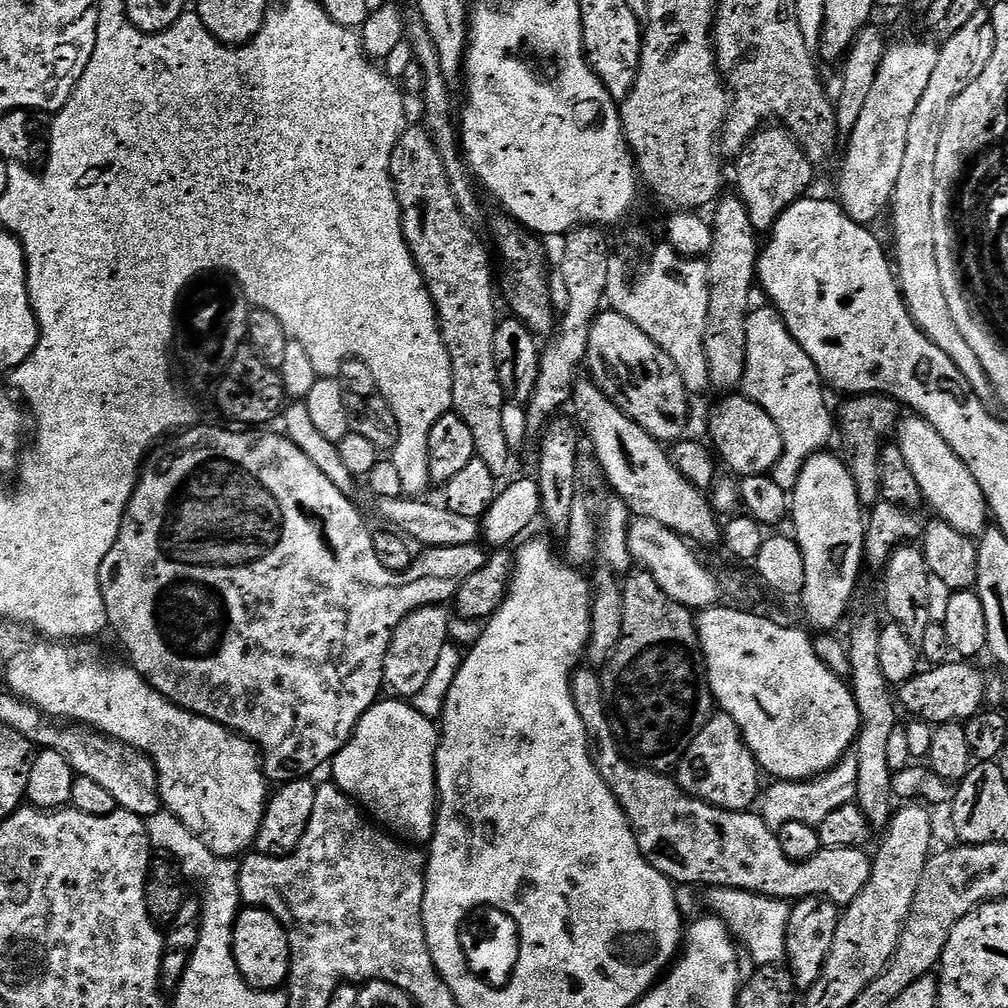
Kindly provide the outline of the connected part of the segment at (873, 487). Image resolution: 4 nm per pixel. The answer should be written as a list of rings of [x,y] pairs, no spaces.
[[[860,394],[845,400],[848,401],[841,406],[840,412],[838,408],[838,432],[844,435],[845,442],[853,448],[850,469],[861,505],[875,506],[881,503],[880,449],[891,437],[888,435],[897,431],[902,419],[902,408],[897,401],[879,394]]]

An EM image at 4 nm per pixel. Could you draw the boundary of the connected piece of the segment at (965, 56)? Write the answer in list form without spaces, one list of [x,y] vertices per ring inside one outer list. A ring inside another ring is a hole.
[[[984,10],[974,14],[974,18],[970,18],[970,22],[962,26],[962,30],[958,30],[958,34],[954,34],[949,40],[939,45],[938,66],[934,66],[934,74],[926,86],[926,91],[922,93],[922,99],[918,101],[918,107],[914,109],[914,115],[910,118],[902,170],[898,174],[898,182],[894,186],[890,205],[890,217],[892,216],[890,252],[894,257],[896,283],[900,285],[900,293],[904,296],[904,304],[908,308],[910,318],[919,326],[920,332],[926,334],[926,338],[930,338],[930,342],[934,342],[934,346],[938,346],[938,350],[942,350],[942,354],[946,354],[946,358],[950,358],[950,362],[954,362],[954,366],[962,370],[962,374],[966,374],[966,382],[970,382],[974,394],[978,394],[978,398],[982,398],[982,402],[986,405],[991,405],[996,400],[996,391],[982,362],[978,362],[978,354],[974,354],[970,342],[966,342],[966,338],[958,330],[958,322],[954,322],[954,314],[950,314],[950,305],[946,303],[946,290],[942,286],[942,277],[938,271],[938,246],[934,243],[934,184],[938,177],[936,167],[940,164],[940,147],[945,143],[942,138],[942,128],[945,125],[946,114],[949,113],[950,106],[957,98],[975,82],[978,74],[982,74],[986,66],[990,66],[990,58],[994,58],[995,45],[994,26],[989,13]]]

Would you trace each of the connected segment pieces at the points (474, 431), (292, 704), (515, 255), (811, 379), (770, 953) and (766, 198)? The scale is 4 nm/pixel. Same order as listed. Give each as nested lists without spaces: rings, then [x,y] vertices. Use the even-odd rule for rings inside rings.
[[[409,126],[404,129],[403,134],[398,138],[398,142],[392,151],[390,174],[392,175],[392,188],[396,192],[396,201],[400,204],[400,221],[402,222],[404,237],[410,246],[410,254],[422,274],[424,284],[428,287],[428,293],[436,307],[436,317],[440,319],[442,342],[450,354],[450,366],[452,367],[452,411],[458,413],[462,418],[462,422],[466,422],[466,427],[470,429],[470,435],[474,438],[476,459],[486,462],[486,466],[490,466],[490,470],[497,478],[504,478],[504,475],[508,472],[508,463],[511,462],[512,456],[514,456],[514,449],[506,442],[506,433],[502,430],[502,410],[506,403],[506,397],[503,392],[502,383],[499,382],[498,370],[494,362],[494,330],[498,323],[498,315],[496,316],[496,296],[498,300],[498,292],[497,289],[496,292],[492,289],[492,264],[488,261],[488,252],[484,249],[483,242],[476,237],[476,232],[472,229],[475,227],[465,218],[458,206],[458,202],[454,200],[454,190],[450,190],[450,178],[446,178],[446,166],[442,166],[442,158],[438,154],[438,150],[434,146],[427,128],[423,126],[417,126],[417,128]]]
[[[200,427],[187,429],[185,448],[178,449],[176,457],[158,457],[141,471],[140,479],[136,481],[118,538],[100,567],[100,589],[106,602],[108,622],[111,631],[116,631],[117,638],[124,643],[131,667],[155,692],[162,693],[179,708],[218,722],[255,745],[269,781],[308,778],[313,775],[311,772],[318,771],[323,764],[325,767],[344,749],[356,730],[356,723],[381,699],[386,650],[390,650],[392,632],[402,618],[431,604],[447,605],[458,594],[462,582],[482,570],[489,553],[479,543],[424,548],[421,556],[419,553],[404,572],[386,570],[386,566],[378,562],[378,554],[374,554],[373,533],[368,532],[359,510],[351,504],[353,501],[344,496],[342,490],[338,490],[338,486],[334,486],[334,482],[330,482],[330,478],[326,478],[326,474],[322,474],[322,470],[318,470],[318,466],[314,466],[314,462],[310,462],[310,458],[306,458],[287,436],[268,432],[272,430],[261,431],[264,432],[261,436],[251,436],[248,430],[231,432],[228,428]]]
[[[500,214],[500,217],[492,224],[492,240],[496,243],[496,252],[505,260],[504,264],[504,292],[502,288],[502,296],[508,299],[508,304],[512,307],[511,315],[515,319],[522,321],[531,332],[535,332],[537,337],[548,338],[553,335],[554,329],[558,324],[558,312],[552,308],[550,298],[550,286],[548,285],[548,276],[550,273],[550,265],[544,257],[544,248],[539,239],[527,228],[523,228],[519,222],[513,220],[507,214]]]
[[[771,306],[757,307],[749,311],[746,320],[746,360],[744,362],[743,395],[750,397],[770,418],[774,418],[774,426],[778,426],[778,434],[782,434],[782,455],[772,467],[770,475],[782,490],[791,493],[802,474],[807,460],[816,453],[823,453],[829,446],[828,439],[834,436],[834,412],[828,409],[828,400],[824,397],[826,385],[821,380],[818,370],[810,356],[798,345],[790,334],[780,313]]]
[[[709,887],[708,904],[711,915],[726,925],[733,937],[752,955],[753,965],[783,965],[786,960],[786,932],[792,913],[789,901],[743,892],[737,888]],[[741,940],[741,941],[740,941]]]
[[[765,126],[748,140],[740,155],[735,157],[736,188],[741,202],[746,206],[750,226],[758,234],[771,233],[773,226],[786,214],[786,210],[812,184],[814,165],[792,133],[783,126]]]

